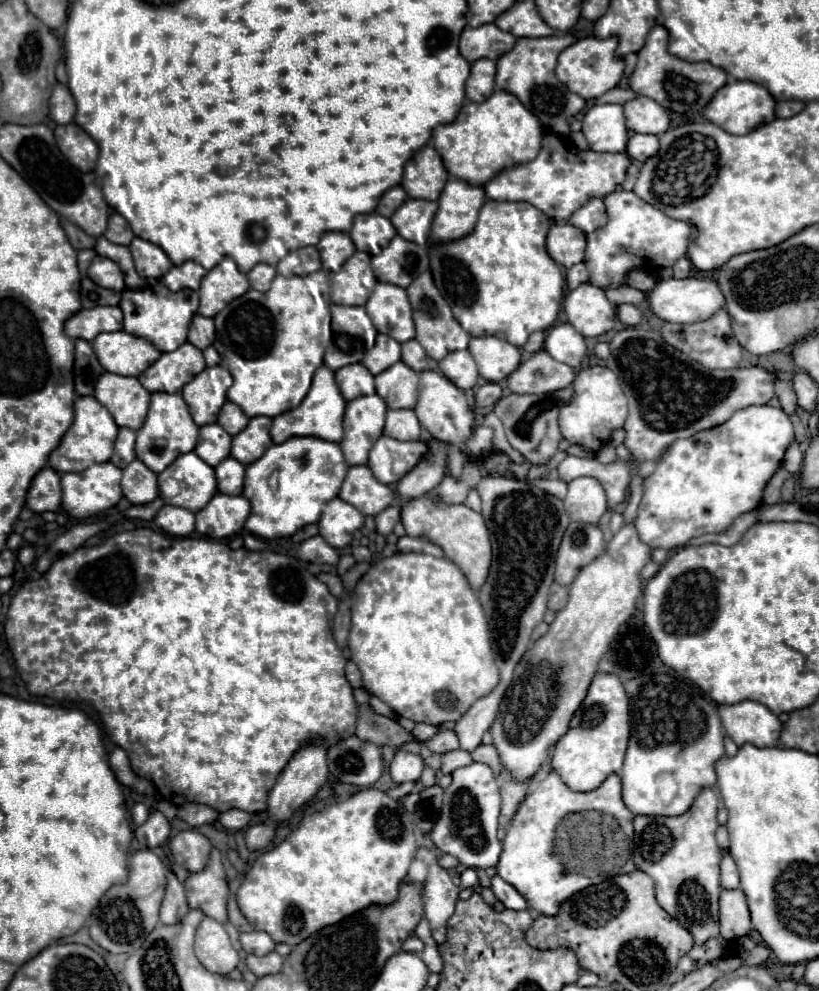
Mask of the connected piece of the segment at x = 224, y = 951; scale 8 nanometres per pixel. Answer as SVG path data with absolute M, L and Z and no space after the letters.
M205 917L197 927L195 951L201 965L211 973L229 975L239 963L239 953L233 949L227 931L211 917Z

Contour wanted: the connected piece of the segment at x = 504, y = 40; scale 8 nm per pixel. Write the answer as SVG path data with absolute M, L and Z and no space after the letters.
M495 23L481 25L477 29L465 27L465 31L461 33L459 51L469 63L483 59L483 57L497 61L501 55L505 55L513 49L515 41L517 41L517 37L509 35L507 31L501 31Z

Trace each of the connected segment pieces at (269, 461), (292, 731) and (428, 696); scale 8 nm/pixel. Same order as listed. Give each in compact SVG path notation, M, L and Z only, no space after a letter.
M291 437L283 443L277 443L277 445L273 443L261 459L247 465L243 495L251 503L251 515L245 521L245 529L261 539L281 539L281 537L291 537L297 529L309 523L317 523L323 511L323 505L329 499L337 497L337 491L341 489L341 483L347 471L349 471L349 465L345 463L339 443L325 441L319 437Z
M149 527L123 531L109 537L99 547L81 547L79 553L59 557L41 579L23 583L11 599L5 621L5 637L27 691L31 695L51 697L55 701L81 701L79 705L97 711L103 719L107 735L113 739L113 743L127 751L133 771L139 777L153 781L165 801L173 805L203 803L219 813L233 807L247 813L257 813L265 811L265 799L275 785L277 775L303 745L311 741L317 743L319 739L321 743L333 743L355 733L357 705L353 689L345 679L345 659L337 649L331 631L331 621L337 613L337 599L329 593L323 581L305 569L305 565L307 563L295 557L273 551L249 551L243 547L229 549L225 543L195 537L171 537L165 533L155 533Z
M395 553L391 557L379 559L371 569L359 579L353 595L351 595L351 631L349 631L349 649L351 649L351 661L357 663L361 675L363 675L363 689L371 695L385 701L399 717L407 717L415 723L429 723L439 725L445 721L457 721L477 699L489 695L497 683L499 683L499 671L493 663L493 651L489 641L489 625L483 613L483 607L477 599L477 593L469 587L465 575L461 569L447 561L445 557L433 557L433 555L419 555L419 553Z

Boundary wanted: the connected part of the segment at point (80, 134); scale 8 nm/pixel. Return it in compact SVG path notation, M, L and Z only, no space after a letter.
M77 123L59 125L55 129L55 139L57 139L57 147L73 167L77 167L83 173L95 169L99 147Z

